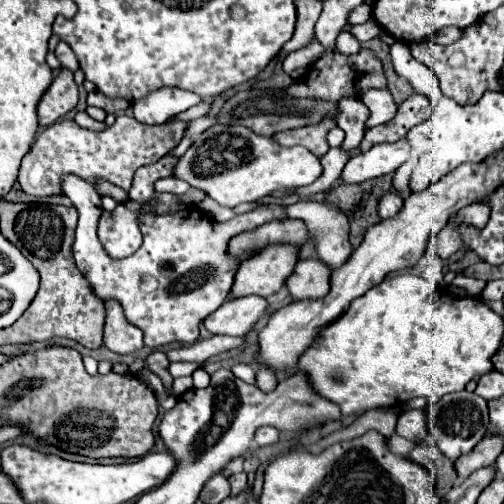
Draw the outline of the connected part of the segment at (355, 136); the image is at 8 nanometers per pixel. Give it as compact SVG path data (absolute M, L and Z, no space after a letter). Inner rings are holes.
M342 98L340 102L340 116L338 116L338 126L346 132L346 140L342 142L344 152L352 152L358 148L362 136L364 136L364 126L370 116L370 110L356 98Z

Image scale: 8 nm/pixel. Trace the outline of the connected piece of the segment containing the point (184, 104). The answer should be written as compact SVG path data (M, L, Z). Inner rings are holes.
M160 88L150 92L146 98L132 104L134 118L142 124L156 126L164 124L166 120L178 116L180 112L196 106L200 102L200 96L180 90L180 88Z

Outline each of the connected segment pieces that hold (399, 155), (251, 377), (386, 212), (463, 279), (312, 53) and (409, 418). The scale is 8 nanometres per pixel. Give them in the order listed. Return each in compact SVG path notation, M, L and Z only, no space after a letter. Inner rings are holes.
M406 138L398 140L398 142L392 142L392 144L380 144L380 146L372 146L370 152L364 152L364 154L356 154L348 160L348 164L344 166L342 170L342 176L332 184L338 186L338 184L360 184L364 180L370 180L370 178L378 178L378 176L384 176L384 174L390 174L390 172L396 172L398 166L402 166L410 156L410 142Z
M236 364L236 366L232 366L232 372L234 372L240 380L244 380L244 382L248 382L248 384L254 384L254 382L256 382L256 370L254 370L252 366L248 366L248 364Z
M384 192L382 198L380 198L380 204L378 204L378 214L382 220L386 218L392 218L396 216L396 212L402 208L402 198L398 192Z
M458 274L452 284L464 288L468 292L468 296L480 296L484 286L486 286L484 280L478 280L478 278L472 278L472 276L464 276L464 274Z
M312 38L304 48L294 50L294 52L290 52L286 56L286 60L284 60L284 72L288 74L288 72L292 72L296 68L306 68L306 66L314 64L318 58L322 58L324 52L326 52L324 46L316 38Z
M406 410L400 412L396 434L410 440L410 442L422 442L428 436L428 424L424 420L424 410Z

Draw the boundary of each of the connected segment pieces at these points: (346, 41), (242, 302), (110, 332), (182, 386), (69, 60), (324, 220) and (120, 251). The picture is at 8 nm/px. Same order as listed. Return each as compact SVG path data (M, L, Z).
M342 32L336 38L336 48L342 54L358 54L360 52L360 44L356 44L356 40L352 40L352 34L350 32Z
M242 296L226 300L218 310L204 318L204 326L212 334L244 336L248 334L260 316L264 316L268 302L262 296Z
M108 302L106 304L106 326L104 326L104 346L118 354L136 352L144 346L142 332L138 328L132 328L124 320L124 312L120 304Z
M184 376L177 378L173 381L173 392L176 396L181 396L184 392L188 391L189 388L193 387L193 380L191 376Z
M60 42L56 46L56 58L60 60L60 64L64 68L70 68L72 72L78 68L78 60L76 60L76 54L72 52L72 48L66 44L66 42Z
M298 202L286 206L290 218L298 218L308 224L308 236L316 246L322 262L330 268L342 266L352 254L348 240L350 224L348 216L330 202Z
M122 204L116 206L114 212L104 212L98 226L98 236L104 250L112 258L126 258L132 256L140 244L142 234L138 228L138 216L124 208Z

